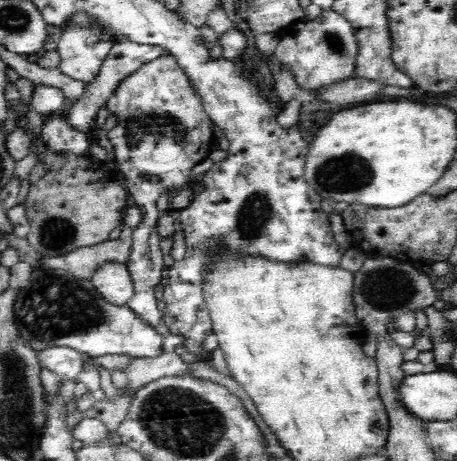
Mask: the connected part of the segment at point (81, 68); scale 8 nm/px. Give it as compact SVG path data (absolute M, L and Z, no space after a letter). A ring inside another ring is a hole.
M71 25L62 31L58 42L59 71L71 79L91 83L114 47L111 35L93 25Z

